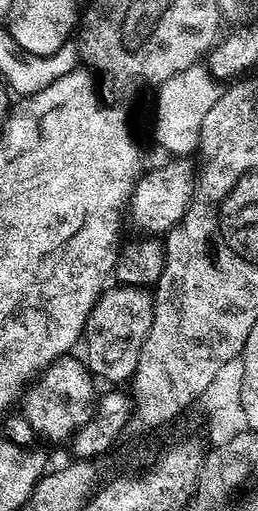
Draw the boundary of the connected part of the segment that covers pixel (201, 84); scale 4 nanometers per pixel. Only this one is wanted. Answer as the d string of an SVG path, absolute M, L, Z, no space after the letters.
M200 64L182 70L180 74L173 75L158 86L158 96L154 104L154 138L157 144L168 152L167 155L184 158L197 151L200 127L220 92L217 81Z

